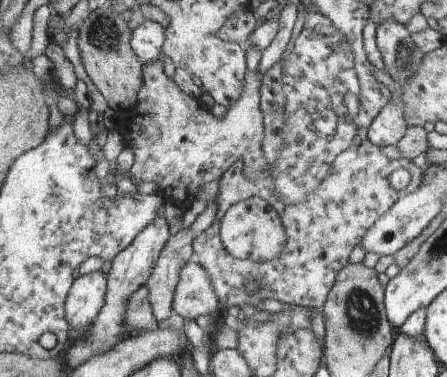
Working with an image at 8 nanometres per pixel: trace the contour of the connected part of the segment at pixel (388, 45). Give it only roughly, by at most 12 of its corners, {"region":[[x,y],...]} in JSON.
{"region":[[403,23],[376,27],[385,69],[396,77],[409,66],[417,75],[425,51]]}

